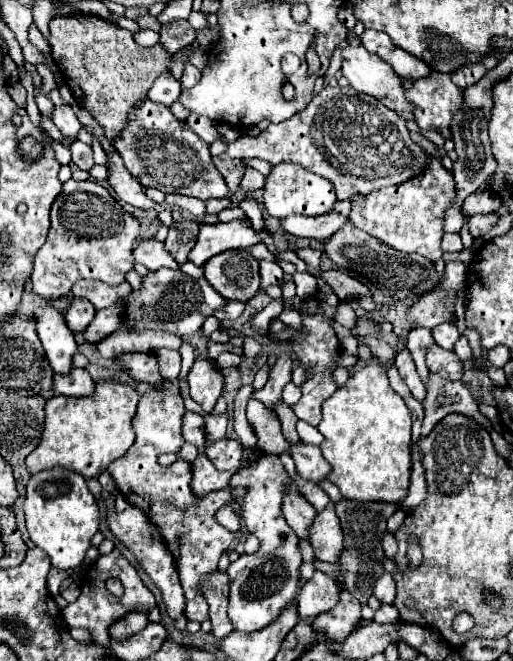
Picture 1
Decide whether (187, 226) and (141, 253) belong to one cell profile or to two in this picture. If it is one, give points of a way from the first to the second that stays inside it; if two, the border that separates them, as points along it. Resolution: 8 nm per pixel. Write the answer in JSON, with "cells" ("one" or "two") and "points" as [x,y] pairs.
{"cells":"two","points":[[164,242],[165,250],[167,250],[167,252],[171,254],[171,256],[180,265]]}

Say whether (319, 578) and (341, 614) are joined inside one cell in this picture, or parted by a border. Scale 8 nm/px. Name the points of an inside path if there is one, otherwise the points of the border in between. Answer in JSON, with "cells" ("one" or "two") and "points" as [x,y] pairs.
{"cells":"two","points":[[312,623],[317,616],[335,608],[340,600],[340,591]]}

